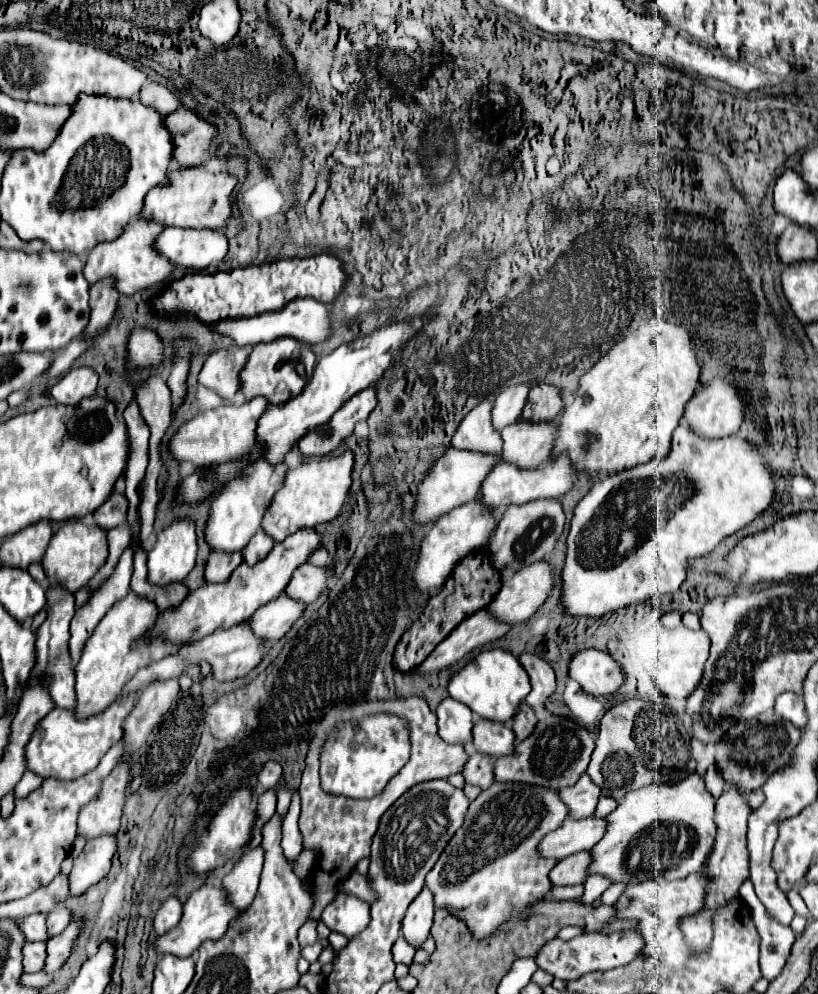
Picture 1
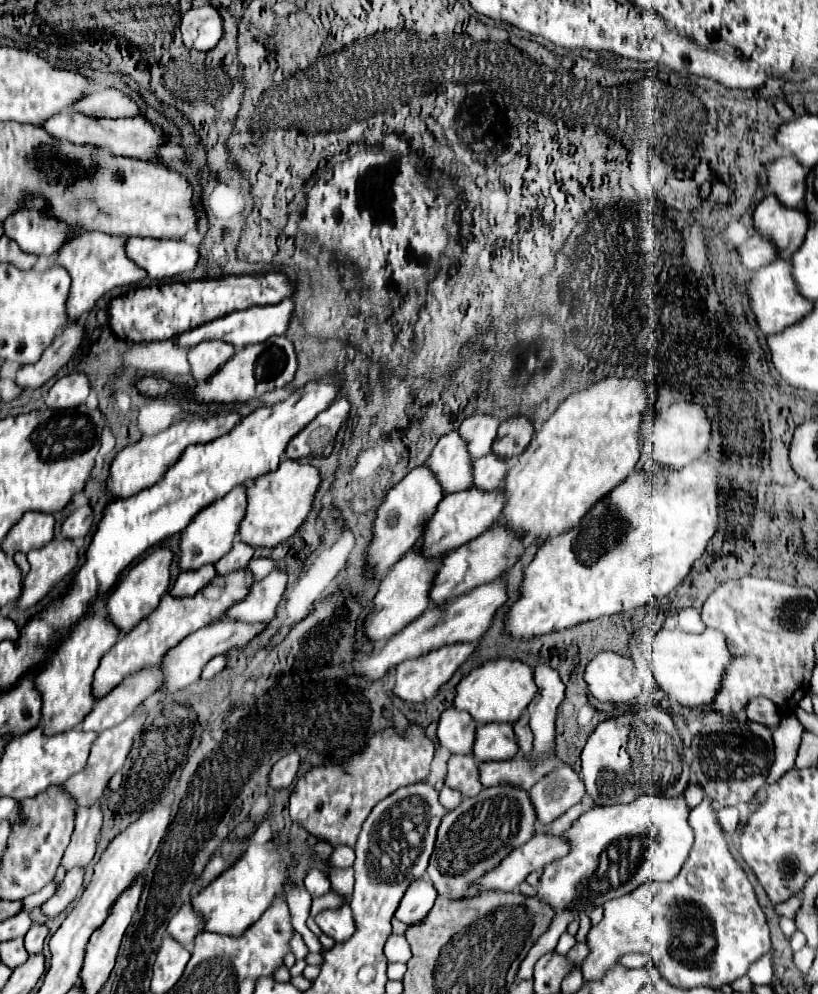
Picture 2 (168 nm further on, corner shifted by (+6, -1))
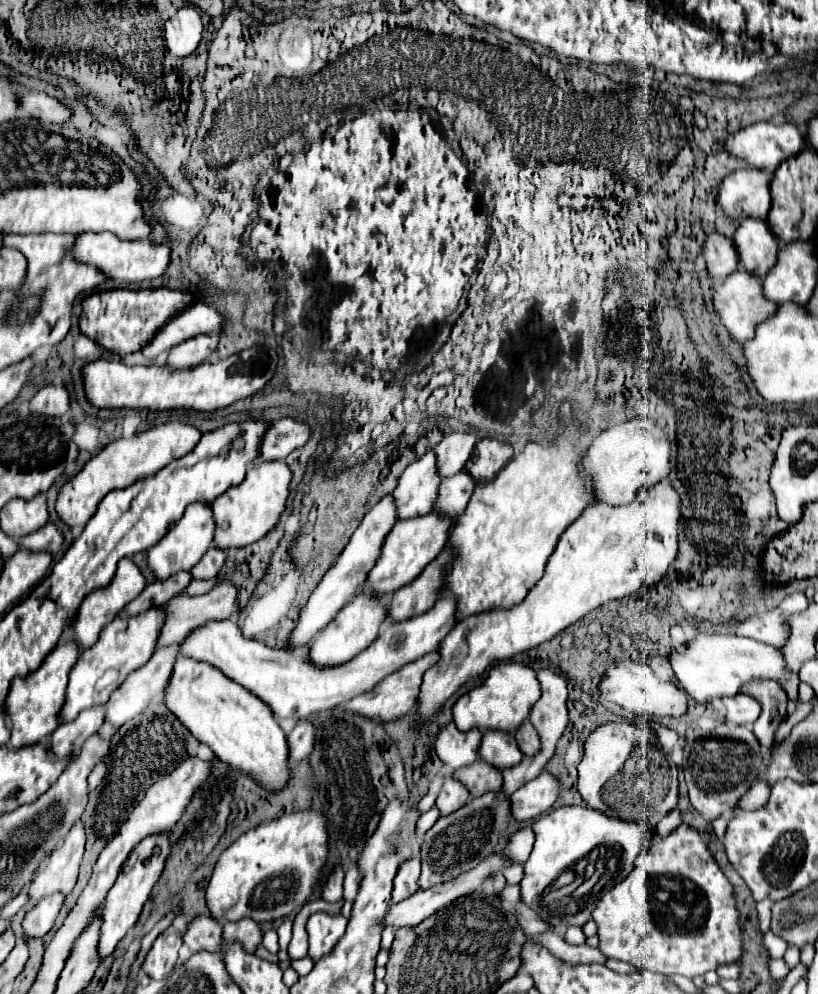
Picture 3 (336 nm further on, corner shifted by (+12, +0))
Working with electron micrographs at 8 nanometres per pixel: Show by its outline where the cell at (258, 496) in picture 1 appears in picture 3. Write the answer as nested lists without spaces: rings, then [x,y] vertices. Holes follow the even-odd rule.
[[[196,502],[190,504],[184,512],[184,516],[170,526],[168,534],[148,550],[148,564],[152,568],[152,572],[156,574],[158,580],[166,580],[182,570],[190,570],[192,566],[196,566],[196,562],[200,562],[200,558],[208,552],[208,548],[212,546],[212,536],[214,536],[214,520],[212,520],[212,504],[210,502]]]

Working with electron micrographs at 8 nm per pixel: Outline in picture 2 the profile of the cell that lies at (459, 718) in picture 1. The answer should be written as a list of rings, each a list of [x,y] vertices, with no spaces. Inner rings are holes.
[[[454,707],[446,709],[438,723],[438,739],[444,749],[450,753],[472,753],[472,745],[476,739],[476,721],[456,711]]]

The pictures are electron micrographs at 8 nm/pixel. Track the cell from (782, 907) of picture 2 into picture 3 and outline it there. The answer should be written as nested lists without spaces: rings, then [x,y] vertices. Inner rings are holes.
[[[762,900],[756,904],[758,918],[760,918],[760,930],[768,932],[770,930],[770,920],[772,920],[772,900]]]

